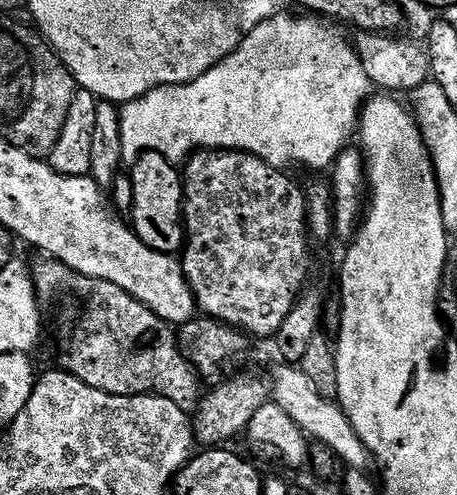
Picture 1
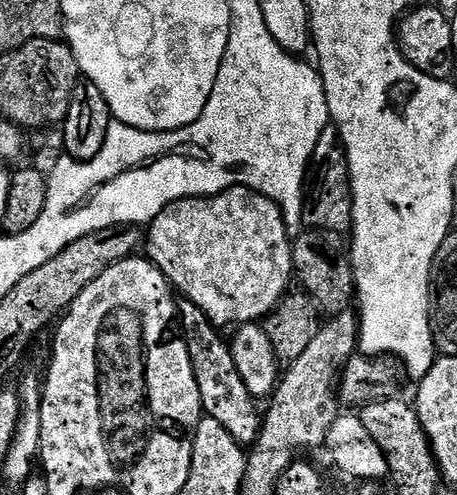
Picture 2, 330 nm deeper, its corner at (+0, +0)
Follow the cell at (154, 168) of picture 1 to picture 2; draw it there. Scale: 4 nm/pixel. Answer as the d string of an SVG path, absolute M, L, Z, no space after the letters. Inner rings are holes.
M228 188L217 194L217 196L187 196L184 200L176 200L170 206L166 206L162 210L162 214L155 216L151 224L147 225L146 249L148 248L148 252L146 252L146 256L160 269L160 272L167 278L173 289L181 297L200 307L216 326L223 326L222 324L239 326L263 321L276 309L285 292L289 291L291 284L288 283L293 283L294 280L292 241L293 237L289 236L288 227L284 221L284 211L273 200L268 196L263 196L261 192L254 191L252 188Z

